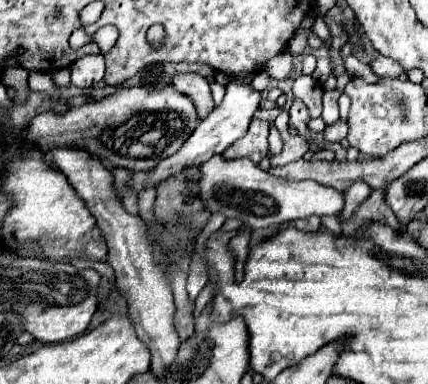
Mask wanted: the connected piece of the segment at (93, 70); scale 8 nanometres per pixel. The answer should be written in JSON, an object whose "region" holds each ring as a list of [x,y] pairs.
{"region":[[[85,55],[71,65],[71,83],[79,89],[95,87],[103,81],[105,59],[103,55]]]}

